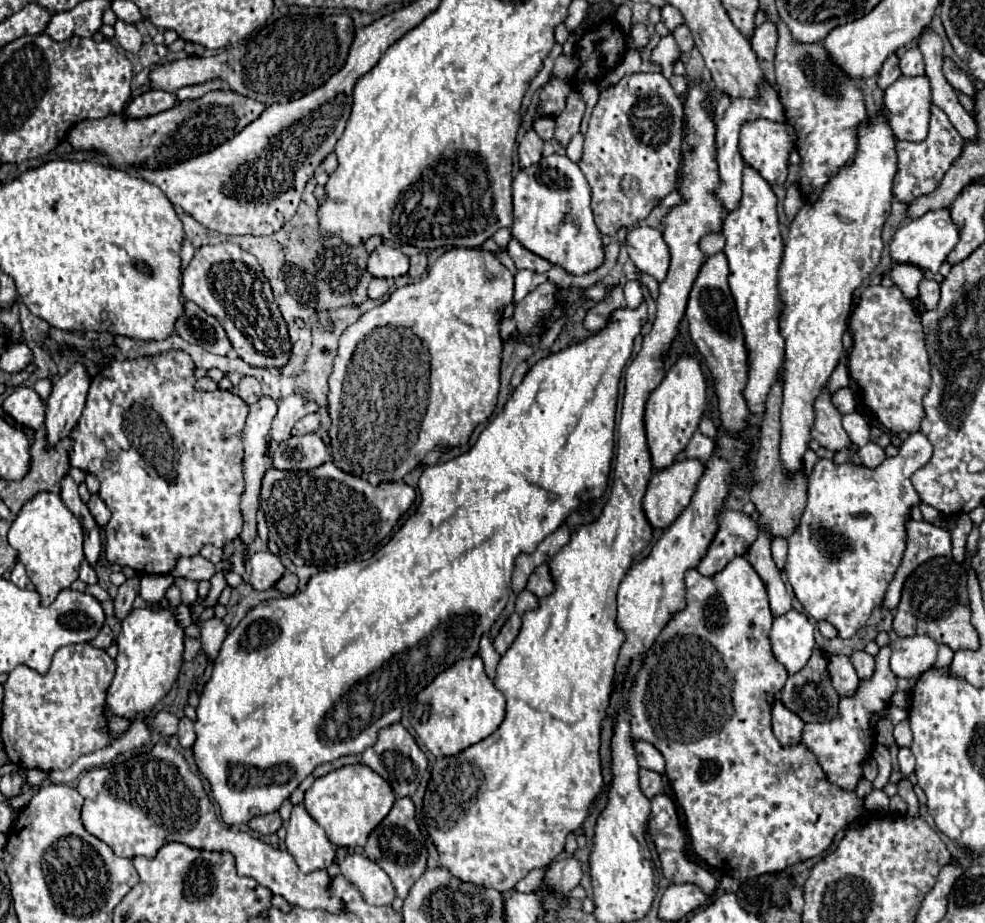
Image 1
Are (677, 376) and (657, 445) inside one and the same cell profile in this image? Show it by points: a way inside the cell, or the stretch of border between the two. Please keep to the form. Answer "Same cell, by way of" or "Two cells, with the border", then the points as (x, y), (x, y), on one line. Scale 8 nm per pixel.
Same cell, by way of (662, 414)

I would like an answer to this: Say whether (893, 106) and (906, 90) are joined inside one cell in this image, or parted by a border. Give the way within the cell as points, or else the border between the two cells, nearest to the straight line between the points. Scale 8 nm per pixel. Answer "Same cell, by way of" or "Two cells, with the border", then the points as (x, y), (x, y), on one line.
Same cell, by way of (895, 95)

